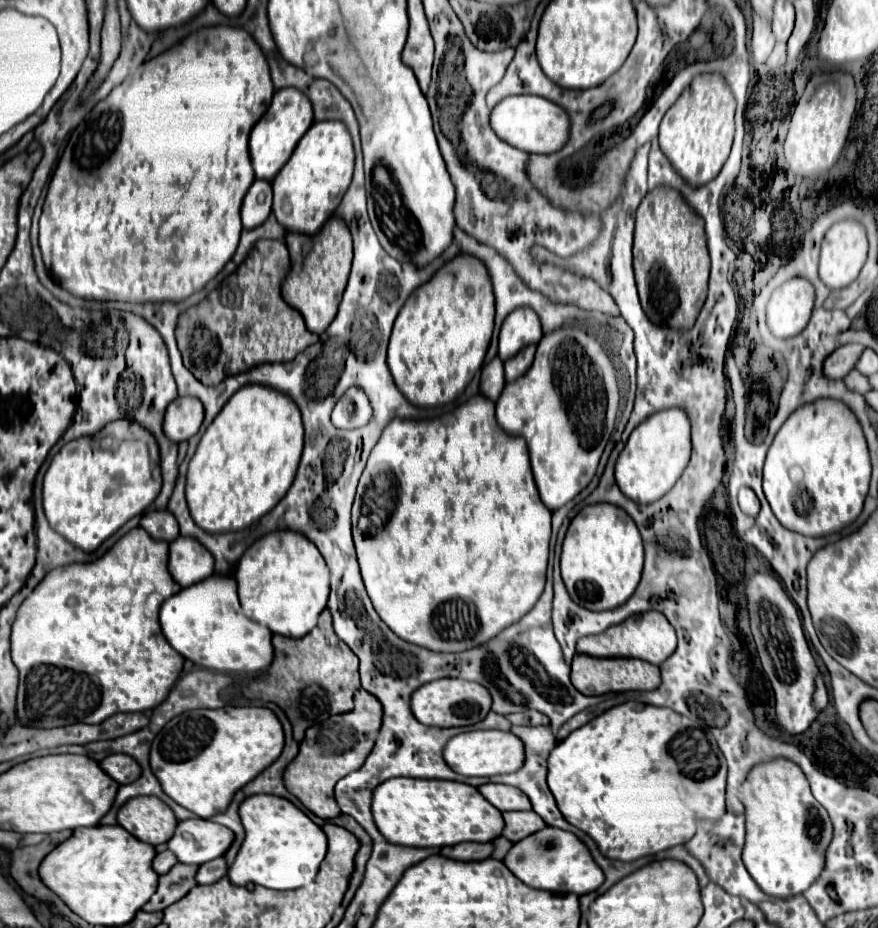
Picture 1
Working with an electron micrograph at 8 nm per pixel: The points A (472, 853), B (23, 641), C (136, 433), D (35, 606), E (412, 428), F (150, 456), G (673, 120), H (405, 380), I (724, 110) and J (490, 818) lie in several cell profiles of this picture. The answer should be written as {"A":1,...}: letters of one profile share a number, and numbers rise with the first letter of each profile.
{"A":1,"B":2,"C":3,"D":2,"E":4,"F":3,"G":5,"H":6,"I":5,"J":7}

